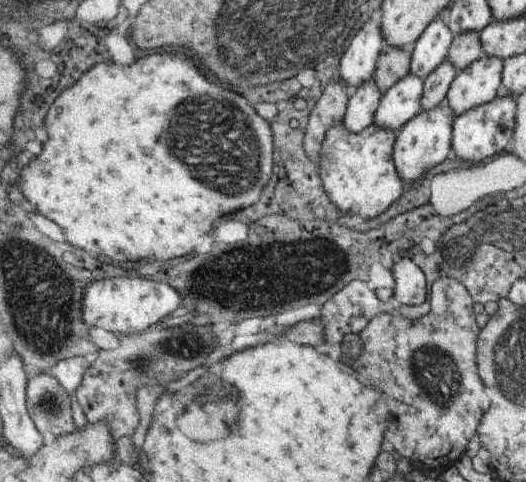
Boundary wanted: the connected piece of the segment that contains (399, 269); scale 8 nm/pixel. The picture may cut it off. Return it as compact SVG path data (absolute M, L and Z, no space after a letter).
M401 259L393 267L398 285L395 289L397 301L405 306L419 306L429 301L430 285L427 273L412 259Z

